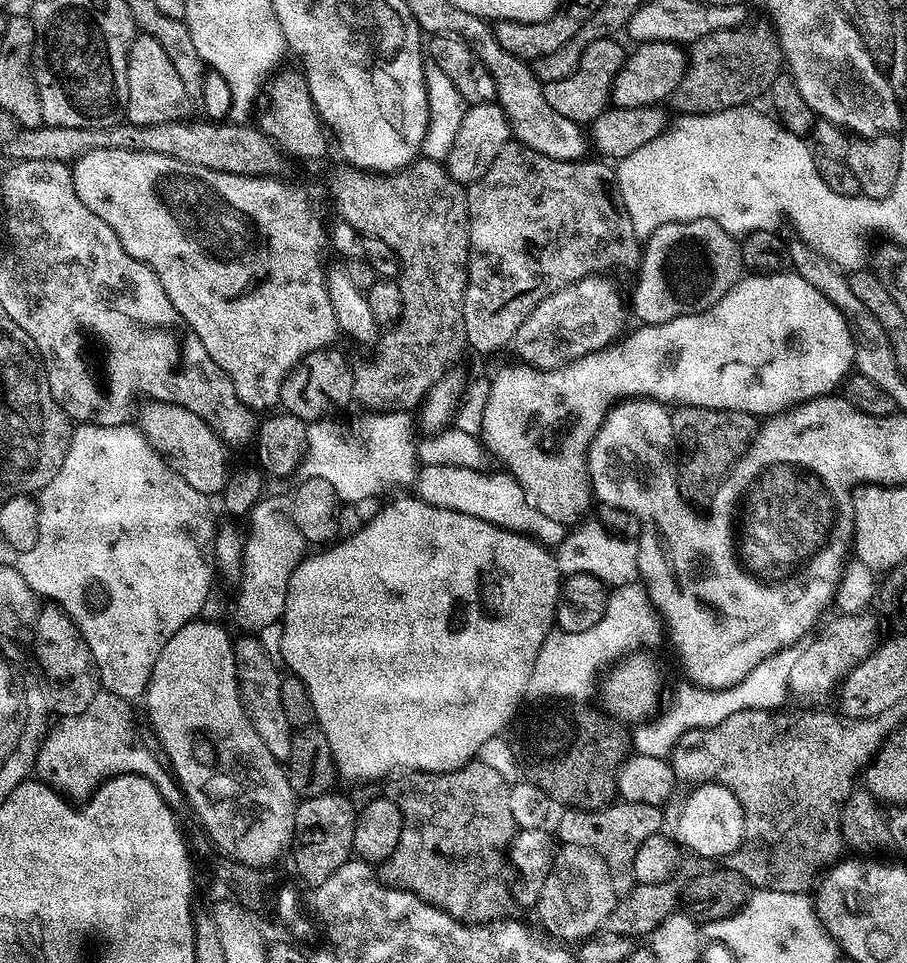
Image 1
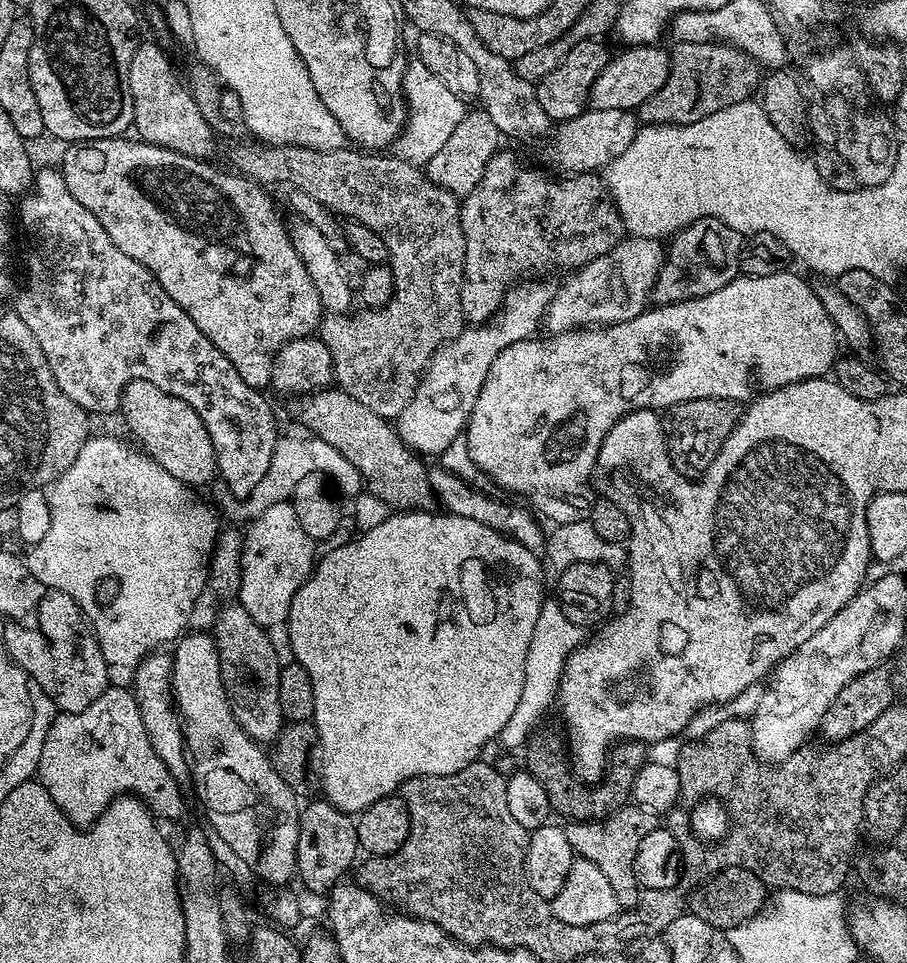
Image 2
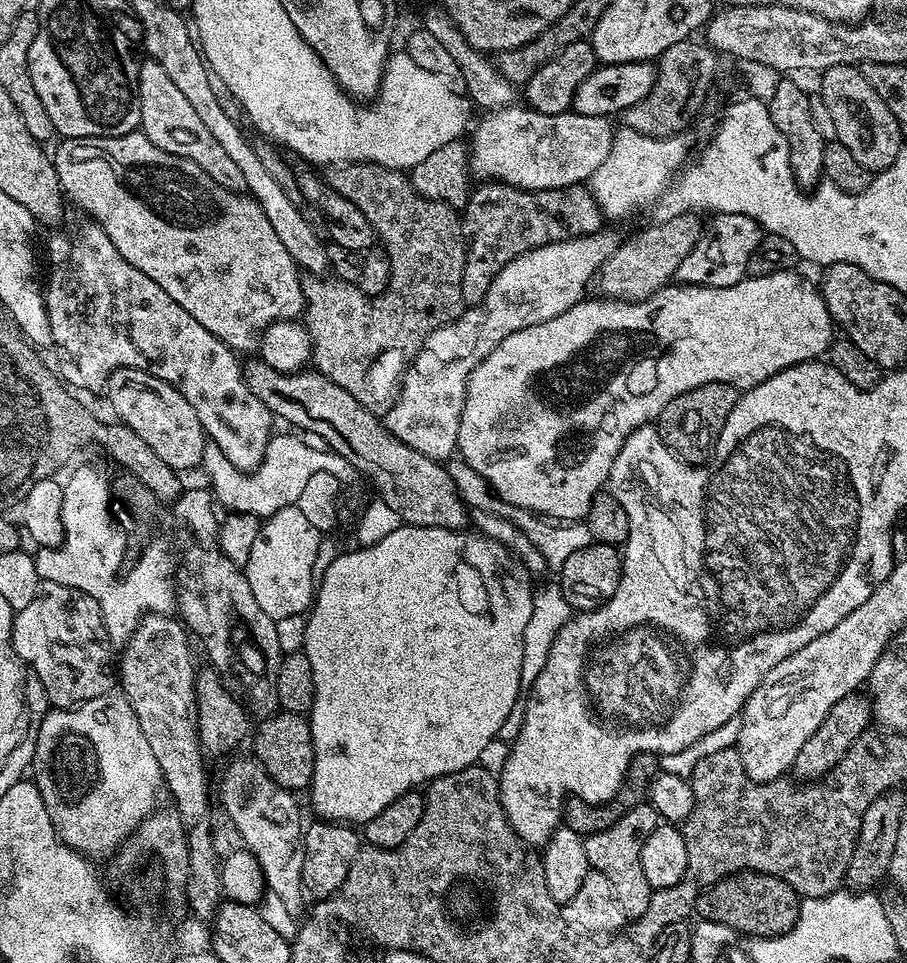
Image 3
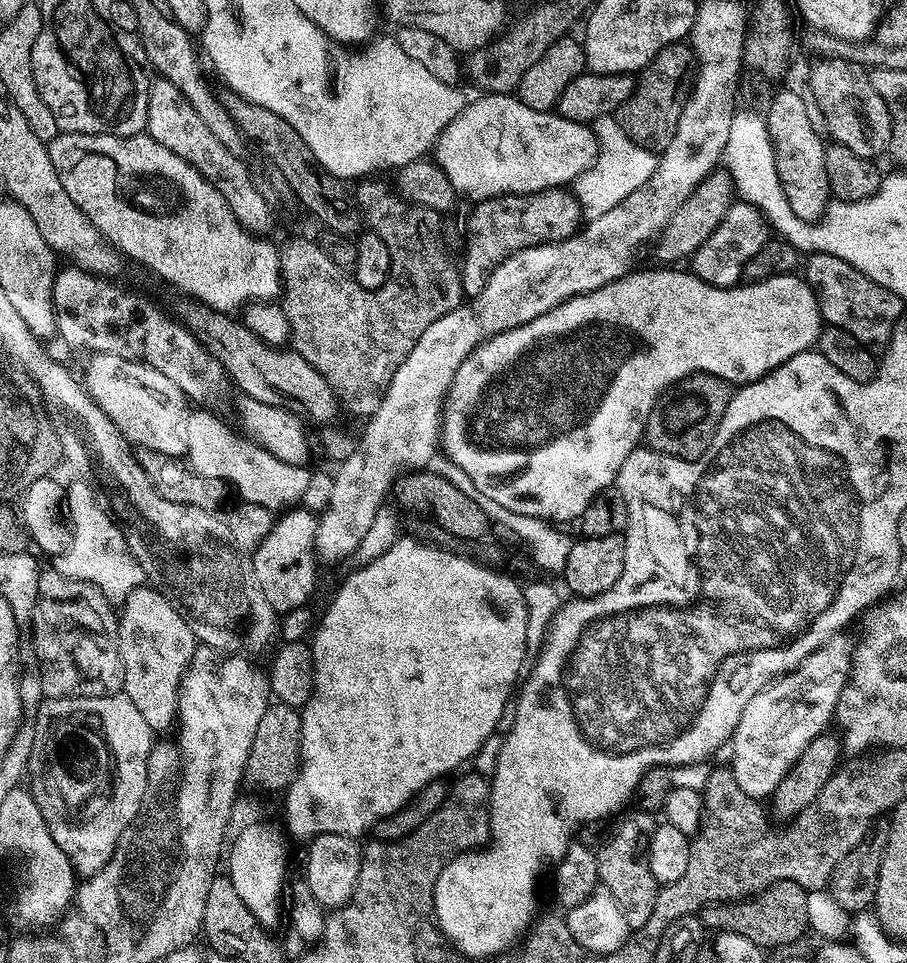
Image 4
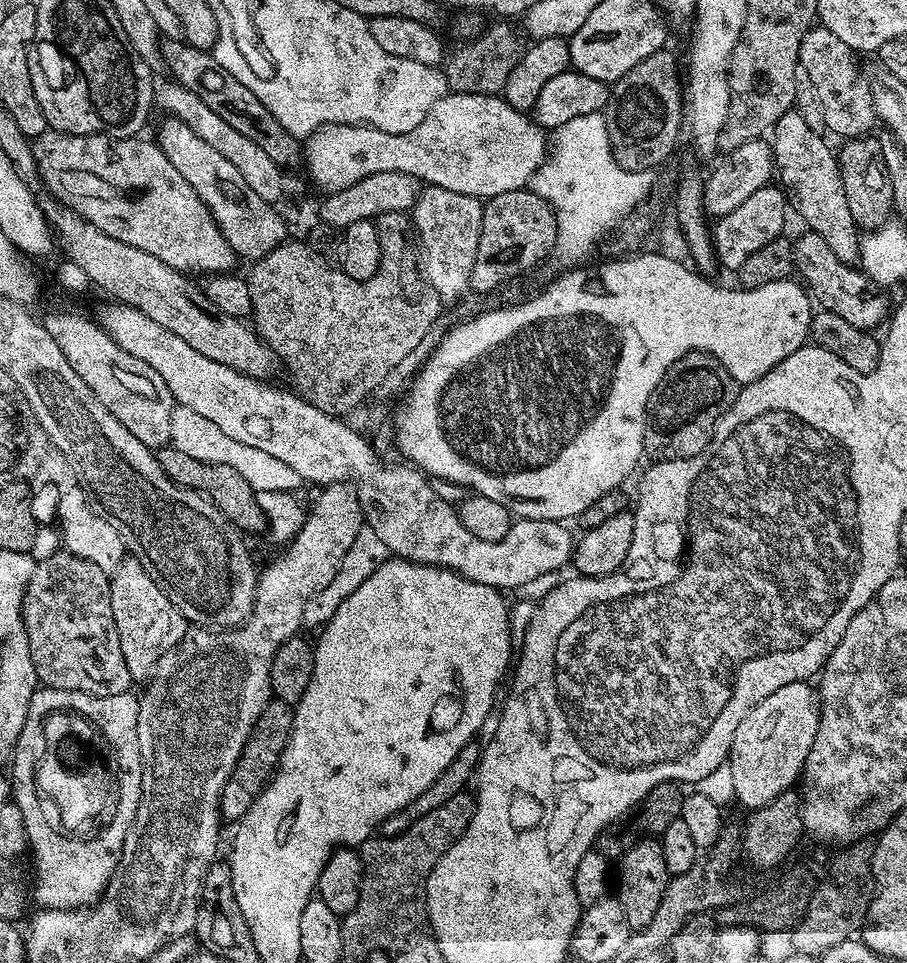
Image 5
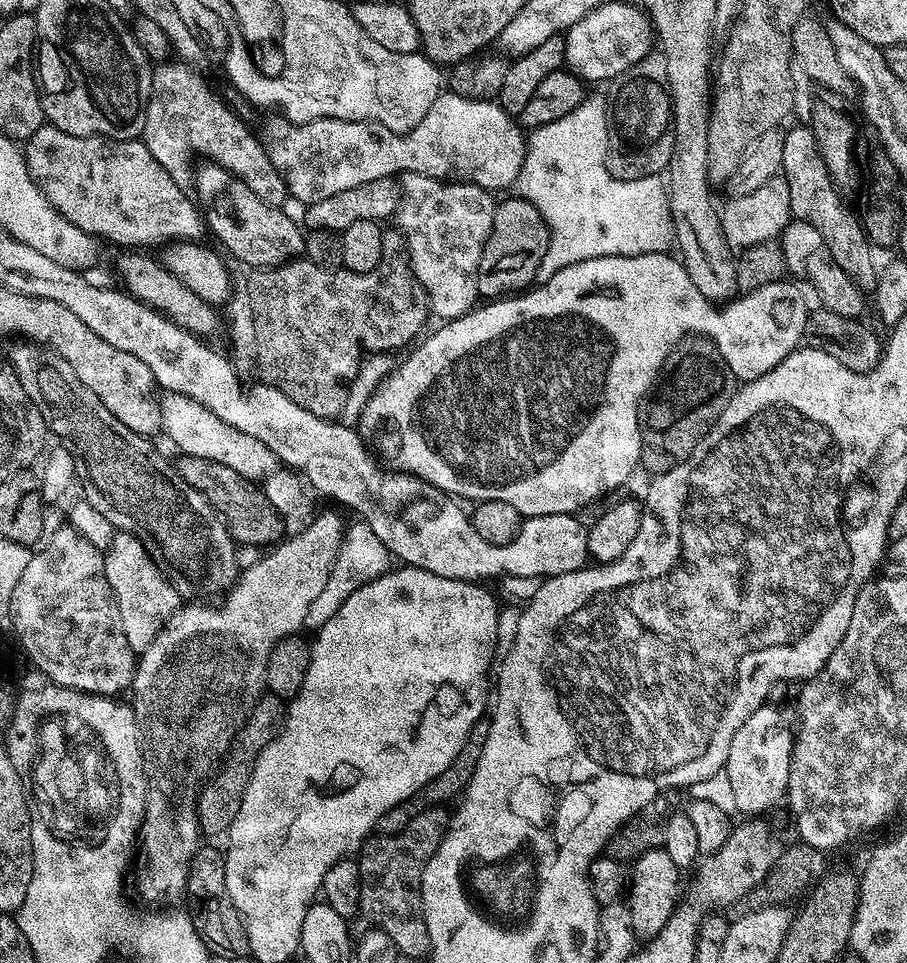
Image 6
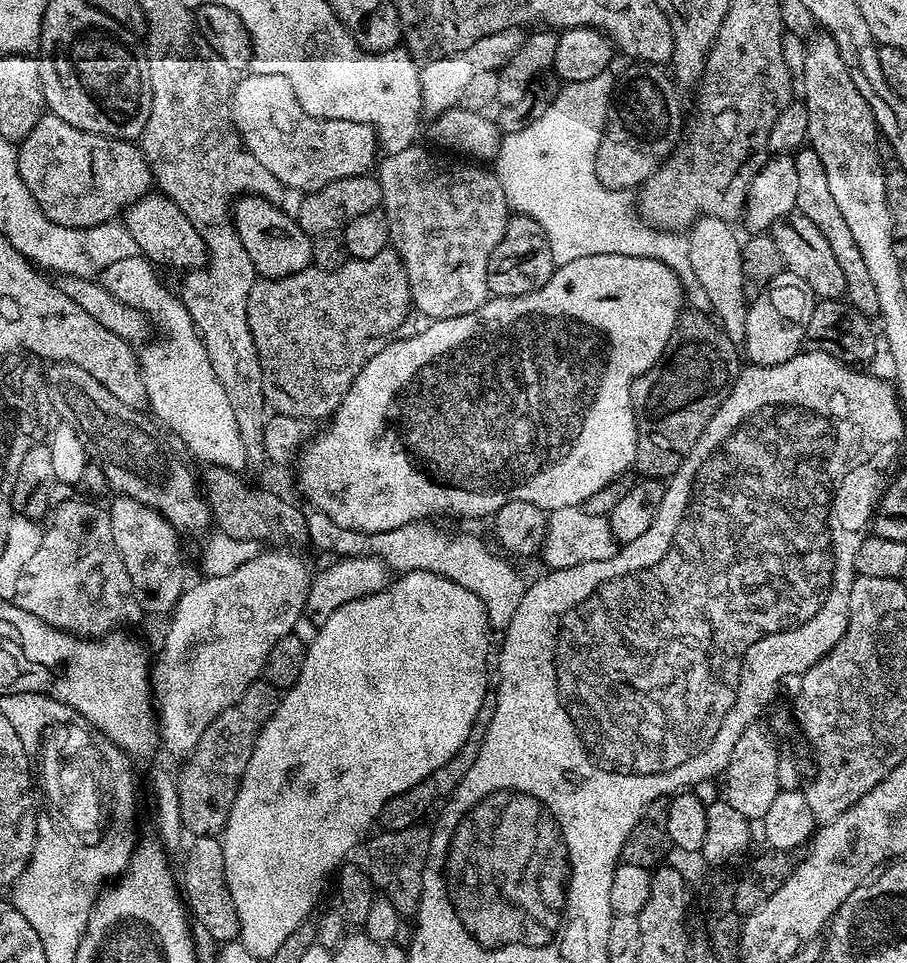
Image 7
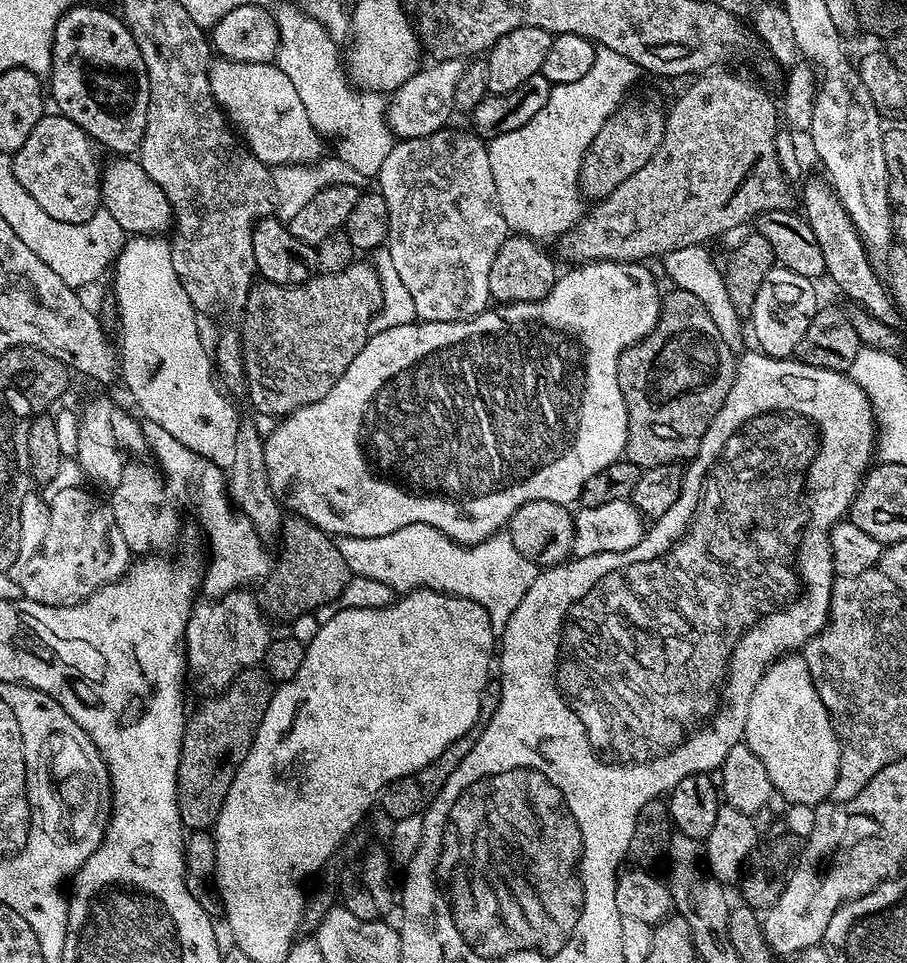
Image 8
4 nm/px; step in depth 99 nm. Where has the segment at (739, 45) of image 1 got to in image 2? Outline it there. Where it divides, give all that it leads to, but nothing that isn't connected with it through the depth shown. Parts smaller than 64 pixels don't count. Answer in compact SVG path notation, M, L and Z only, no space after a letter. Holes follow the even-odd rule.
M690 42L689 44L677 43L676 49L671 49L670 74L666 78L666 86L658 90L642 102L638 109L638 120L644 126L657 126L659 124L689 124L698 122L726 106L734 106L738 102L749 99L752 91L759 89L762 84L762 68L756 63L753 56L747 56L742 50L731 48L728 44L703 44Z

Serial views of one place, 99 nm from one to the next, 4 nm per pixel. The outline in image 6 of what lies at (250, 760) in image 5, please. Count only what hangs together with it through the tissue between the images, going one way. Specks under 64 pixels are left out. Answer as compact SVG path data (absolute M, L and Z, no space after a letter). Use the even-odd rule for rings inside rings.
M261 695L252 707L252 713L246 718L246 722L236 731L236 739L232 741L222 767L211 777L210 782L201 787L200 795L196 797L196 817L205 837L216 836L219 832L220 835L227 833L234 822L234 814L238 814L238 806L242 806L242 794L246 790L248 776L252 773L252 763L261 750L278 735L285 719L286 704L279 696Z

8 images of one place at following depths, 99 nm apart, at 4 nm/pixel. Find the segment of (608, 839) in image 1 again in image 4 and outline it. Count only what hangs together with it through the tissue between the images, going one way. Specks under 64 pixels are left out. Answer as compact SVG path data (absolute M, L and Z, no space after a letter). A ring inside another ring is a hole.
M637 811L635 813L636 820L628 820L624 825L621 826L620 829L616 832L616 837L613 838L609 844L604 844L601 848L598 848L596 852L596 861L598 862L598 874L600 875L600 880L602 881L603 887L607 888L610 894L614 894L614 902L618 902L618 906L622 906L622 915L626 917L626 922L628 923L629 929L635 930L637 928L641 928L642 926L646 926L646 921L649 920L650 914L654 911L654 902L656 901L656 893L658 891L658 883L654 874L651 872L651 862L649 860L649 837L646 835L651 833L654 828L653 817L649 815L647 812Z

